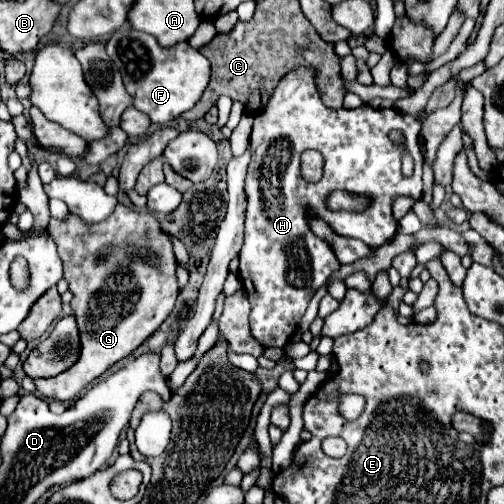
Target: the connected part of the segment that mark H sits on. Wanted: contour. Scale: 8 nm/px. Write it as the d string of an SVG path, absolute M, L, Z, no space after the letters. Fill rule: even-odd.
M300 66L280 80L268 108L254 116L250 150L252 160L244 184L248 210L240 276L252 306L252 336L264 348L284 348L314 292L340 268L332 246L312 232L310 216L324 220L334 234L358 238L370 248L380 248L392 240L398 230L398 220L392 216L392 200L399 195L419 200L423 194L420 122L400 110L372 108L368 104L354 110L328 108L316 86L316 68ZM392 130L402 134L404 144L390 140ZM308 148L320 150L326 160L324 176L318 184L308 184L300 176L300 154ZM404 152L414 158L412 178L404 178L400 172ZM334 190L365 195L370 198L370 206L364 212L330 212L326 198ZM290 266L294 266L294 282L286 282Z

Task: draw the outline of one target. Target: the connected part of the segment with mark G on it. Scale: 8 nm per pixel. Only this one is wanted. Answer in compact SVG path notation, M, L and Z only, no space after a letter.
M122 204L116 206L116 210L108 220L92 226L86 226L72 214L68 214L66 222L52 218L48 224L48 234L52 236L52 240L60 250L60 258L64 262L64 280L68 282L68 288L74 294L70 306L78 320L82 352L80 360L72 368L58 374L56 378L36 378L34 384L36 392L42 394L44 398L66 402L78 396L78 392L84 386L88 386L92 380L104 374L112 364L116 364L118 360L126 358L132 350L136 350L170 316L178 296L176 256L168 236L160 228L160 222L150 212L144 210L138 212Z

